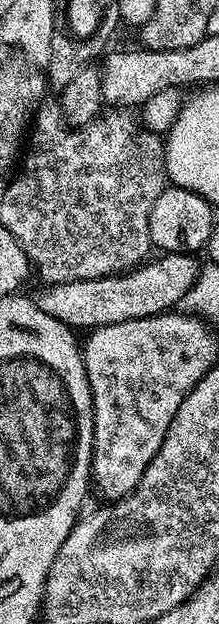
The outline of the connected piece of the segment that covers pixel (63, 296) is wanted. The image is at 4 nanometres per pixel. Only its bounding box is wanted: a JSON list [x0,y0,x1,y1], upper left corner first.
[33,252,201,332]

